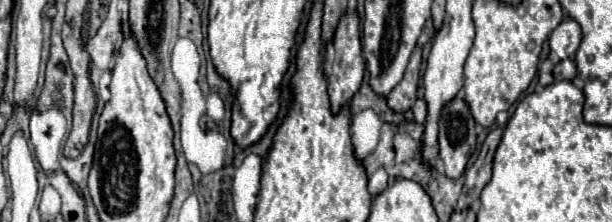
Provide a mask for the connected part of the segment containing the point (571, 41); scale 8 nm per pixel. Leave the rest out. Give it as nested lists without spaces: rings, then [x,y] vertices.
[[[565,18],[549,36],[551,44],[551,62],[557,64],[569,56],[573,56],[581,44],[581,26],[573,18]]]

